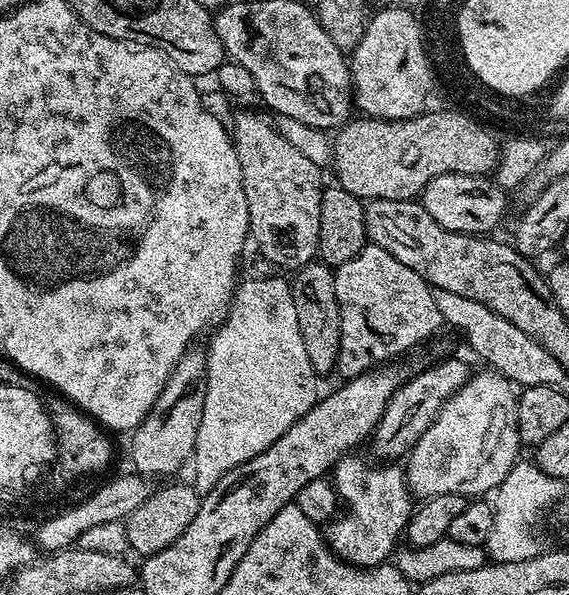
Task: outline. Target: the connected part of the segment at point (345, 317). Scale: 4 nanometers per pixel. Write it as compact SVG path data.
M367 245L355 257L351 257L351 261L347 261L343 265L339 265L333 272L335 277L335 297L339 301L339 309L341 310L341 320L343 321L343 329L341 330L341 348L337 354L336 374L341 374L342 380L348 381L355 379L373 370L375 367L381 366L383 363L400 360L405 357L412 347L417 347L420 343L425 343L440 327L443 327L443 320L439 313L439 305L435 305L435 297L433 296L434 288L430 287L429 282L423 277L419 277L419 273L415 273L415 269L407 269L407 265L403 265L403 261L395 261L395 257L391 257L391 253L387 253L387 249Z

